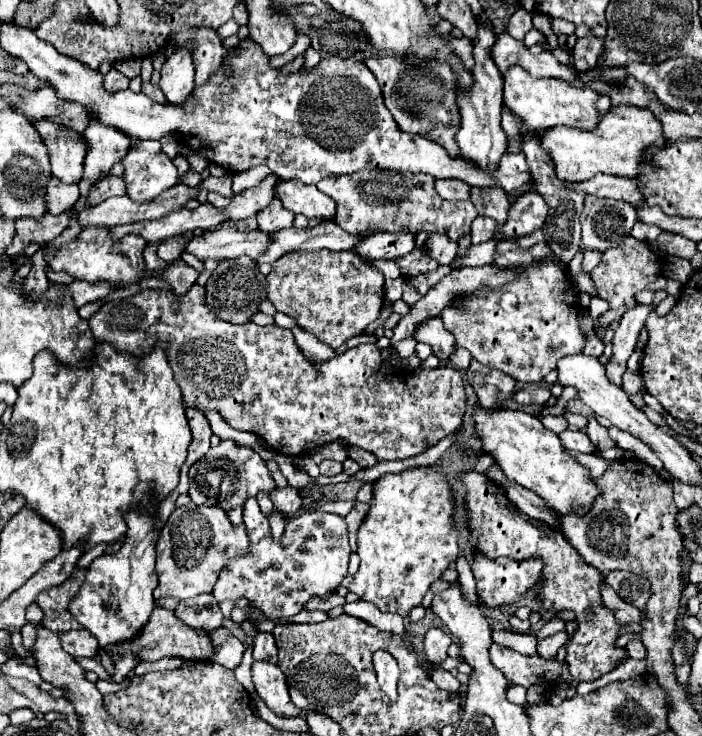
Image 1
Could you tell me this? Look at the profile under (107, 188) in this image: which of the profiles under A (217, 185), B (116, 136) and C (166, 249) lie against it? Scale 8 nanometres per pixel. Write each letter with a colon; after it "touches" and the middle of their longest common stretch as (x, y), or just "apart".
A: apart
B: touches (91, 184)
C: apart

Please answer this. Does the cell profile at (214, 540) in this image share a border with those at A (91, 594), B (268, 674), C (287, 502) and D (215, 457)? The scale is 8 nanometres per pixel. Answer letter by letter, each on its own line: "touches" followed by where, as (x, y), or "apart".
A: touches (154, 563)
B: apart
C: apart
D: touches (209, 505)

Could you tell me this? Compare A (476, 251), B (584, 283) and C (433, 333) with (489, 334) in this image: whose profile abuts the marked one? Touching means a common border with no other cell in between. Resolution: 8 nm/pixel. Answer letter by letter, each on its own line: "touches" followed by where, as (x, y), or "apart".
A: touches (494, 252)
B: touches (573, 281)
C: touches (447, 330)

